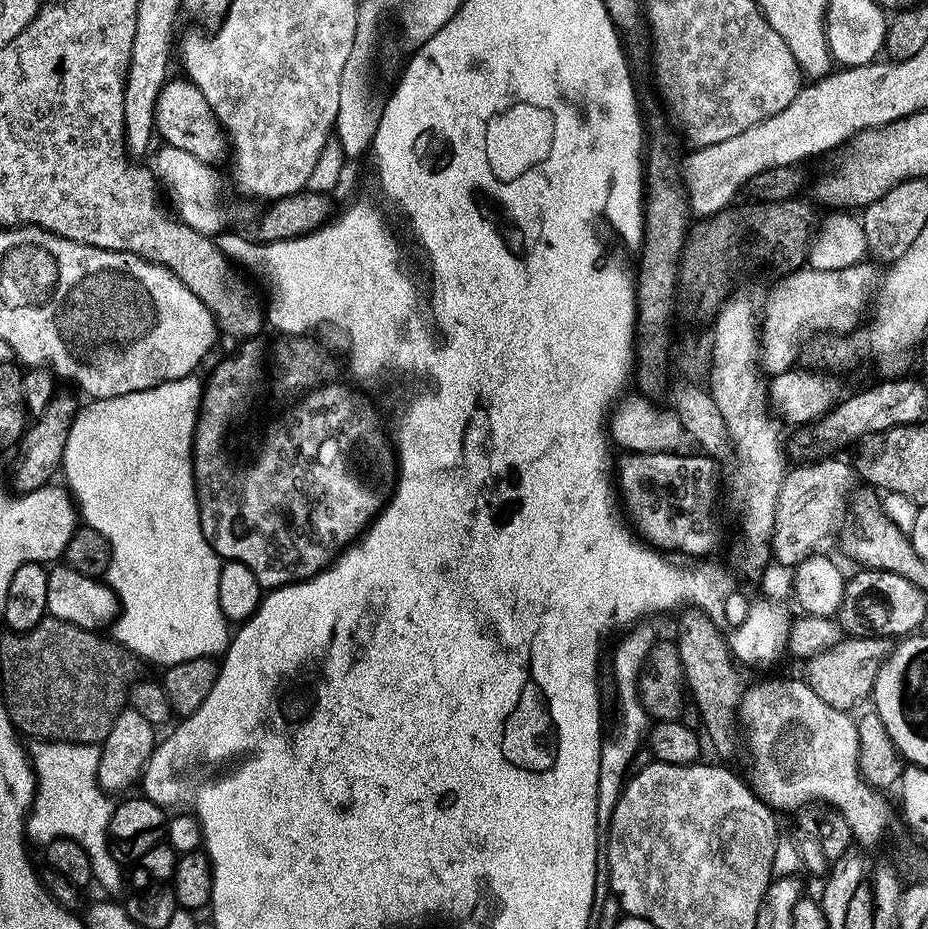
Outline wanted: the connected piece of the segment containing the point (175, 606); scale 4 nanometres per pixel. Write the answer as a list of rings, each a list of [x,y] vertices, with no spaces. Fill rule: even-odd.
[[[196,374],[183,376],[177,380],[154,386],[150,390],[122,394],[118,398],[92,400],[89,408],[81,407],[73,418],[69,437],[66,438],[62,463],[62,474],[64,472],[65,480],[63,483],[78,509],[79,519],[97,531],[109,546],[106,584],[118,605],[118,615],[114,620],[114,628],[116,624],[114,640],[141,661],[149,660],[152,664],[160,664],[159,666],[177,664],[204,656],[221,655],[227,651],[230,639],[230,621],[222,614],[222,606],[218,606],[218,574],[222,561],[220,555],[210,546],[210,542],[206,542],[206,538],[202,534],[200,501],[196,498],[196,473],[192,471],[192,439],[196,433],[196,417],[200,415],[200,397],[202,395],[202,380],[201,377],[200,380],[198,377],[199,375]]]

